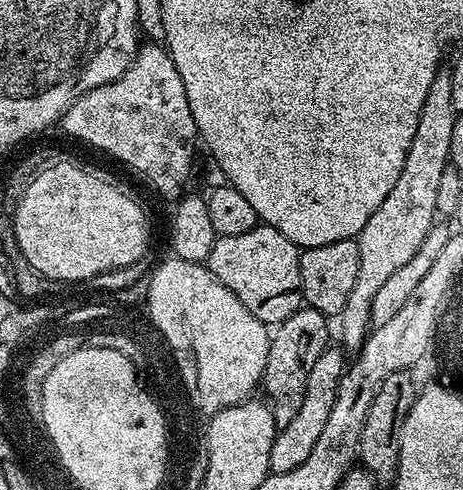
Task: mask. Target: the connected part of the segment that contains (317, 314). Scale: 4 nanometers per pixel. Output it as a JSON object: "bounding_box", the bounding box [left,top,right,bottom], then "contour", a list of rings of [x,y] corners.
{"bounding_box":[261,307,329,430],"contour":[[[301,307],[274,326],[270,334],[271,346],[265,359],[261,389],[267,392],[265,401],[271,406],[276,430],[289,427],[289,422],[301,408],[301,402],[305,399],[305,383],[309,383],[309,371],[313,371],[313,363],[317,363],[317,355],[329,348],[327,325],[329,319],[321,311]]]}

